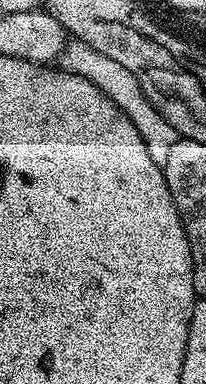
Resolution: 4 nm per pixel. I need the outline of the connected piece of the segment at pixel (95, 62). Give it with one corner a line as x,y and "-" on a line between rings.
81,43
67,44
65,61
67,70
77,71
82,77
89,79
96,87
100,87
102,93
107,93
118,104
120,112
132,122
138,134
144,139
148,153
154,161
161,163
168,159
168,151
172,151
172,143
176,139
175,131
158,114
157,107
144,95
142,84
132,75
132,71
124,71
124,67
120,67
120,63
113,59
108,59
108,55
100,55
100,51

